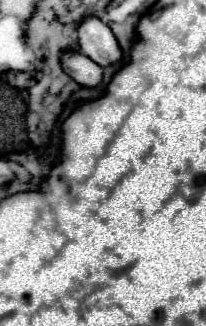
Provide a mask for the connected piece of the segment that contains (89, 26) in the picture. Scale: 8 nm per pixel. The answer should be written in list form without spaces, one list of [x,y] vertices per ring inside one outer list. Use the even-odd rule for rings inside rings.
[[[86,16],[78,24],[78,34],[80,34],[80,52],[94,60],[100,66],[110,66],[122,58],[122,50],[108,28],[100,18],[96,16]]]

